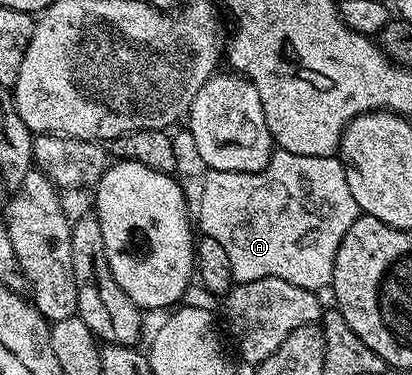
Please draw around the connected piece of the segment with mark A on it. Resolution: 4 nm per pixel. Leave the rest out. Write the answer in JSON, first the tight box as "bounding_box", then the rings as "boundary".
{"bounding_box":[198,148,361,292],"boundary":[[[276,148],[268,158],[266,168],[258,172],[209,170],[203,185],[198,226],[204,229],[203,237],[218,240],[218,244],[226,248],[233,283],[277,278],[298,284],[298,288],[323,292],[332,284],[338,244],[342,244],[342,236],[346,236],[350,224],[354,224],[361,213],[350,192],[350,184],[346,184],[346,172],[339,157],[330,154],[298,156]]]}

